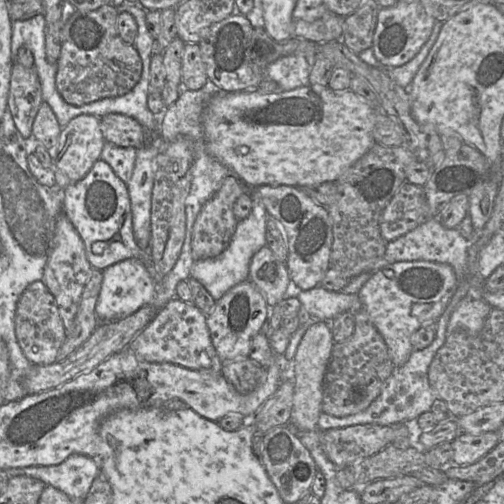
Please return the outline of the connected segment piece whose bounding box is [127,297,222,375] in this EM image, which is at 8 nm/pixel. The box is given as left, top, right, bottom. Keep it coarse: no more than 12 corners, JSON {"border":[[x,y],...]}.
{"border":[[174,297],[127,348],[148,363],[222,374],[207,315]]}

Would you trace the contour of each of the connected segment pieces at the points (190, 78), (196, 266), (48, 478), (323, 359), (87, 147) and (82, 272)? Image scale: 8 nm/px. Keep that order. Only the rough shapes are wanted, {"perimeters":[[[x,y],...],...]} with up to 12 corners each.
{"perimeters":[[[186,43],[181,86],[190,91],[207,83],[198,44]],[[252,188],[250,214],[227,248],[194,261],[190,277],[217,302],[248,280],[269,218]],[[81,454],[58,465],[4,470],[84,501],[100,464]],[[331,325],[308,328],[293,358],[290,424],[318,429]],[[73,118],[47,150],[64,190],[100,159],[99,118]],[[68,217],[56,221],[42,282],[66,333],[93,267]]]}

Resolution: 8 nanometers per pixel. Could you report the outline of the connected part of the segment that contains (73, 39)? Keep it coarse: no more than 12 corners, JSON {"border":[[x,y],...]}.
{"border":[[112,4],[61,27],[57,91],[82,106],[122,96],[142,60]]}

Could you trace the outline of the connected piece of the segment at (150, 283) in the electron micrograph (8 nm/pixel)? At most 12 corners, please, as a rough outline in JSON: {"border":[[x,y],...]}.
{"border":[[144,263],[107,267],[95,313],[100,323],[126,318],[156,294]]}

